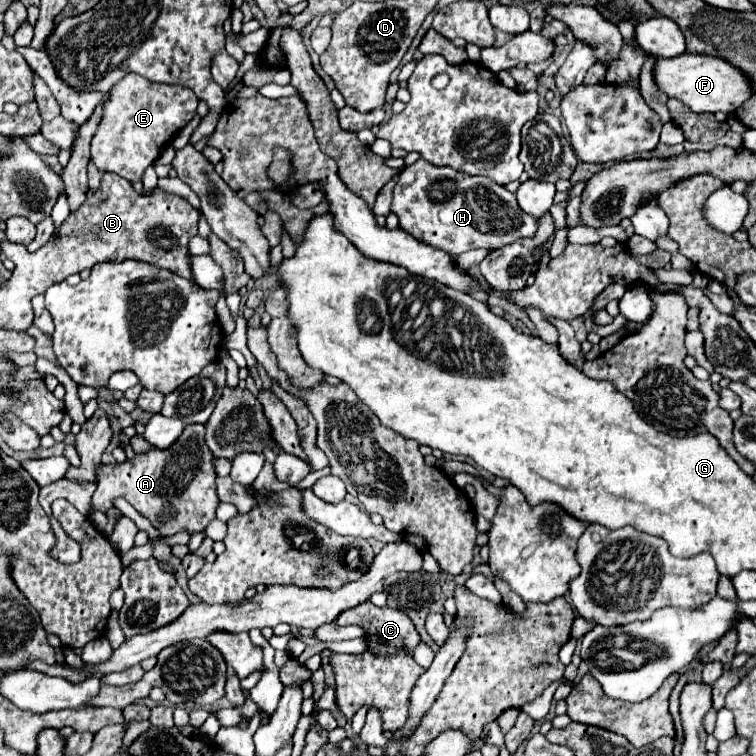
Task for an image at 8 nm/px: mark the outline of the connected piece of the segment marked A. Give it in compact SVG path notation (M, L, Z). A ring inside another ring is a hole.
M190 424L184 428L180 440L172 448L138 454L134 460L126 460L116 466L102 464L98 468L98 488L92 496L90 510L106 512L116 496L124 496L142 516L146 516L162 538L186 528L192 534L206 530L208 522L216 518L220 504L216 496L216 472L212 466L212 452L204 442L204 426Z

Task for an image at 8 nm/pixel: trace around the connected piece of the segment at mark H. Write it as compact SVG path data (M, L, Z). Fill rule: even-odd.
M416 160L412 166L404 168L404 172L400 174L396 188L394 188L392 212L398 216L400 228L406 230L410 236L414 236L418 242L436 246L452 256L468 252L472 248L496 250L520 238L534 238L538 230L538 218L526 214L518 206L516 194L508 192L504 186L484 176L468 176L454 168L436 168L428 164L426 160Z

